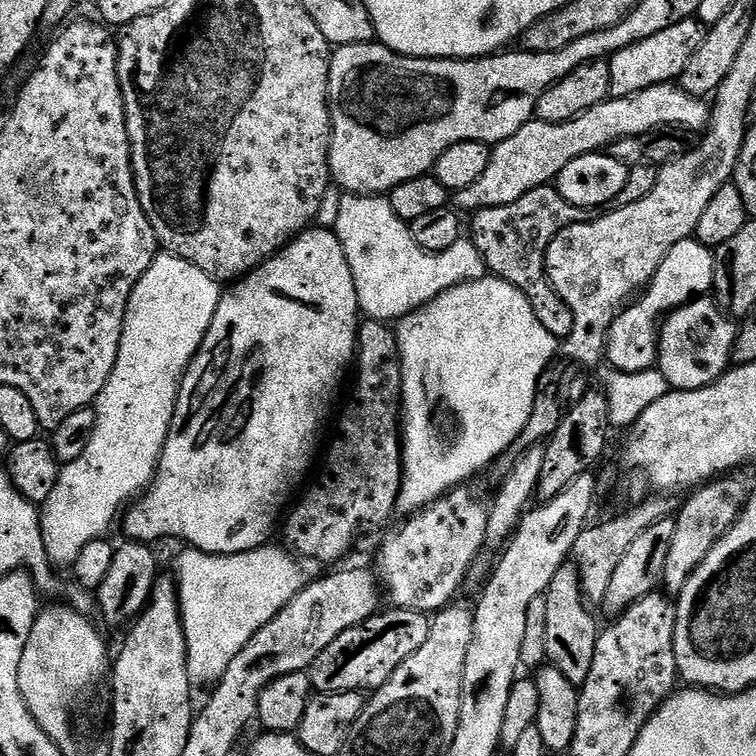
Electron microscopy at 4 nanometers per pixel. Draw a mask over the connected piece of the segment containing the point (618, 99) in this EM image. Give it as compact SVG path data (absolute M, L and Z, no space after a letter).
M670 83L638 90L638 94L612 96L586 110L586 114L578 114L578 118L570 122L551 124L533 118L526 126L522 126L522 130L510 134L510 138L492 148L490 163L485 173L479 176L478 182L455 193L455 207L461 213L471 214L483 208L518 202L522 194L530 194L530 190L551 185L558 173L574 162L574 158L607 150L622 138L646 136L661 130L689 128L695 134L700 134L708 126L709 115L709 105L701 97L686 94L683 88Z

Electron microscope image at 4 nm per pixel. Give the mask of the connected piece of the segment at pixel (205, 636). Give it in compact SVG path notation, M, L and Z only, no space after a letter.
M272 547L229 556L213 556L188 548L177 558L174 583L180 593L180 617L193 685L215 685L246 642L304 589L306 577L300 569L301 561L283 547Z

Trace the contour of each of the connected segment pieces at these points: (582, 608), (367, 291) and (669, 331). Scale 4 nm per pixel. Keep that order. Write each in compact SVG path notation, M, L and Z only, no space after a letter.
M569 562L560 567L558 574L554 574L554 582L550 582L543 596L546 598L547 663L562 670L563 677L568 678L572 684L584 684L586 678L590 678L590 666L594 666L598 627L592 617L592 608L586 603L576 565Z
M344 194L341 197L334 231L342 242L350 274L354 274L354 290L358 290L361 313L368 320L398 322L438 298L438 294L489 275L486 262L471 238L461 238L441 252L427 252L414 242L409 221L394 214L387 195Z
M692 298L689 304L681 303L664 317L660 325L658 345L658 371L668 379L669 389L677 392L698 390L715 382L733 363L732 347L736 341L737 325L726 315L723 308L712 298Z

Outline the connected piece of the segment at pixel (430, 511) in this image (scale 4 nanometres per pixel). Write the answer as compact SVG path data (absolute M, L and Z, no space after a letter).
M457 486L452 489L451 492L446 492L444 495L439 496L432 504L427 504L420 512L409 515L408 520L384 545L380 548L380 553L376 556L376 564L374 563L374 571L382 585L383 591L386 593L392 601L390 601L391 607L394 608L405 608L406 610L414 610L415 612L422 612L425 614L435 614L442 608L448 607L449 604L453 603L457 599L456 591L460 588L460 583L463 582L467 576L468 571L472 568L472 563L475 562L476 558L480 554L480 550L488 540L488 511L489 505L480 501L478 497L472 492L467 492L467 487Z

